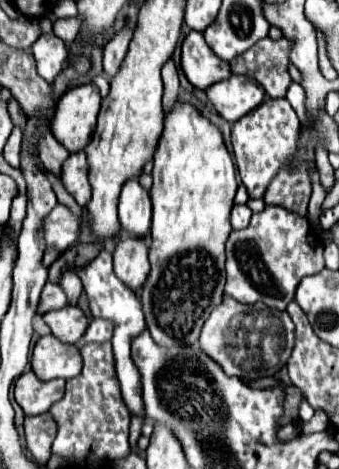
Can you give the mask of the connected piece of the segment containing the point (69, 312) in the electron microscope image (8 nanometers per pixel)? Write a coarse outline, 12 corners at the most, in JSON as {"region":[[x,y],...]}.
{"region":[[79,307],[43,315],[63,343],[77,343],[89,325]]}

